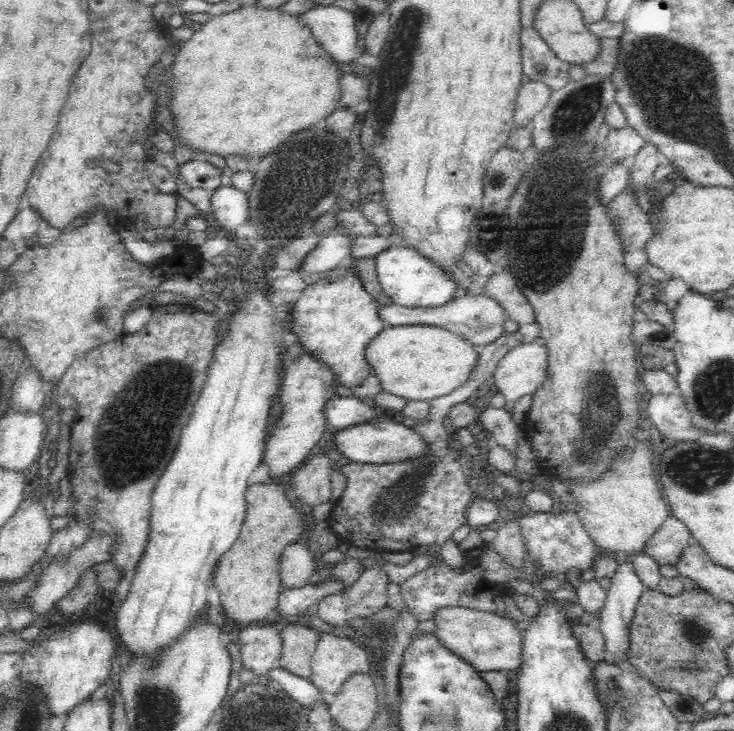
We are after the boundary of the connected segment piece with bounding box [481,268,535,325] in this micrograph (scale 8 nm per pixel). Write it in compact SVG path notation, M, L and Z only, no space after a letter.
M506 268L497 269L482 286L486 298L497 302L497 305L519 325L535 322L534 311L526 297L515 285L515 280Z

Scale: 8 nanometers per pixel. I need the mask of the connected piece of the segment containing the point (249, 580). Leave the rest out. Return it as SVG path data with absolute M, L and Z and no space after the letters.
M284 480L271 484L254 484L246 490L245 517L238 540L220 559L213 576L222 608L230 620L237 624L260 623L277 608L282 588L280 578L280 552L284 546L302 540L304 524L300 521L304 510L296 511L286 499Z

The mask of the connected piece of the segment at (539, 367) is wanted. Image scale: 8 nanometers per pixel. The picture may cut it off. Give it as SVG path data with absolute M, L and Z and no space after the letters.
M535 341L520 343L498 361L494 382L505 398L503 409L508 415L513 414L515 400L531 395L546 380L546 365L546 348Z

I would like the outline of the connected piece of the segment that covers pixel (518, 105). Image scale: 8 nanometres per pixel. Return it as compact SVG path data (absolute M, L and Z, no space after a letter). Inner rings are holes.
M528 82L524 84L518 93L515 102L514 122L515 126L528 126L549 101L550 87L540 82Z

